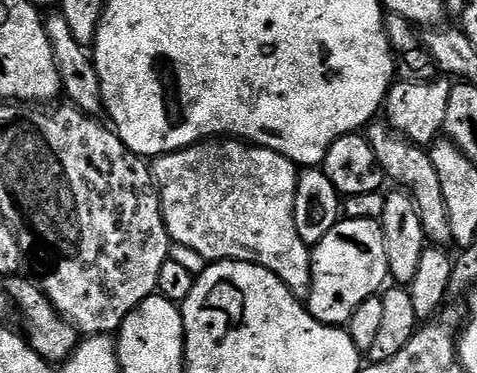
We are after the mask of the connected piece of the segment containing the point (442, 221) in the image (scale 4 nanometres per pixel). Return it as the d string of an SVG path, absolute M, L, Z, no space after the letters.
M377 123L368 125L367 139L375 150L375 158L379 158L379 166L390 181L397 183L394 185L413 195L426 241L433 246L452 245L451 218L447 218L447 202L443 198L443 186L439 186L439 170L435 170L435 162L431 162L428 151L422 145L413 144L407 137L394 132L388 123Z

